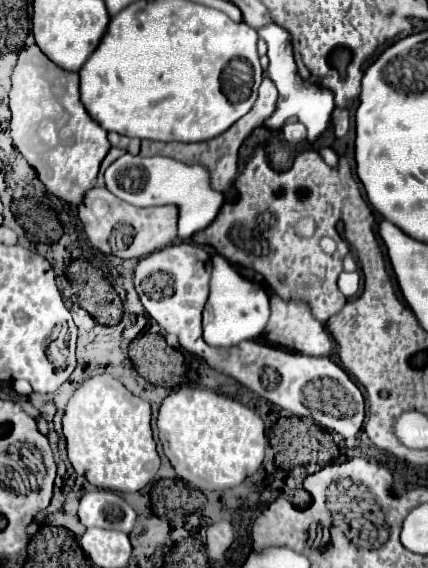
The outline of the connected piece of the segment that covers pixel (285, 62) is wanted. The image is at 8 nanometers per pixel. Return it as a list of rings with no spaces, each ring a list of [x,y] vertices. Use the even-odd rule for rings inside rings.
[[[269,24],[265,28],[259,30],[259,36],[267,42],[267,56],[269,56],[269,66],[265,70],[265,76],[269,76],[271,82],[275,82],[277,90],[279,90],[279,98],[277,98],[277,107],[275,112],[268,118],[264,125],[271,130],[280,130],[290,117],[297,116],[301,124],[305,124],[307,128],[307,142],[315,144],[323,132],[331,126],[331,110],[335,106],[333,102],[333,92],[315,84],[309,84],[307,80],[303,80],[297,72],[297,64],[293,60],[293,50],[291,50],[291,36],[287,30],[283,30],[277,24]]]

